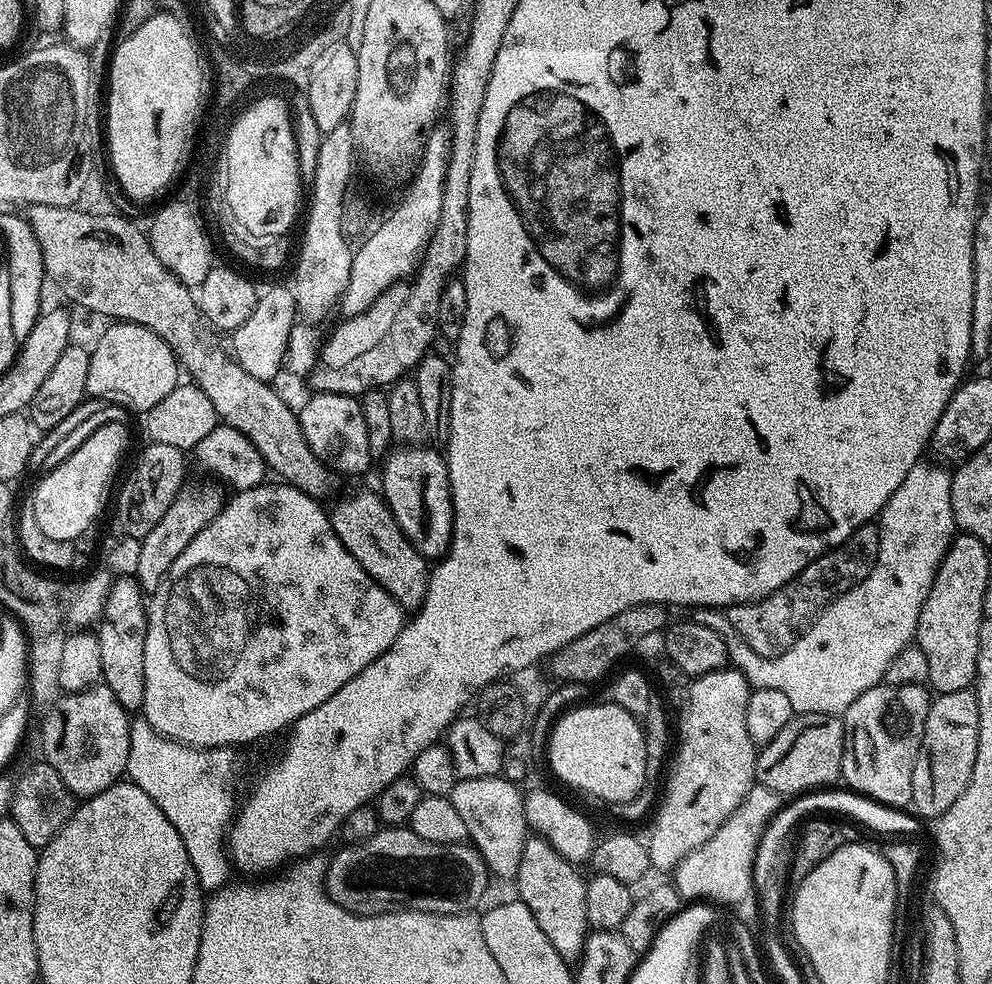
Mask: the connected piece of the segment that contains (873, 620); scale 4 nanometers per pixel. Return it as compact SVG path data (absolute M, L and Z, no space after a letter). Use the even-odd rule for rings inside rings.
M936 464L914 465L902 486L890 494L890 502L886 502L878 517L878 558L870 574L861 584L831 600L781 656L766 658L754 654L730 626L730 618L723 609L695 608L689 613L693 624L710 626L726 642L731 667L748 679L749 689L779 690L786 694L796 714L817 712L834 716L843 714L866 690L883 681L894 654L900 654L916 639L918 614L922 614L926 594L934 586L934 578L957 531L950 510L952 472Z

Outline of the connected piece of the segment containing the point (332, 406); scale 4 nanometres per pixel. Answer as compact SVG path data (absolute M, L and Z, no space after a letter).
M317 392L298 408L304 441L314 455L328 465L333 472L344 476L356 476L373 463L370 454L367 428L363 422L360 401L355 396L343 396L333 392Z

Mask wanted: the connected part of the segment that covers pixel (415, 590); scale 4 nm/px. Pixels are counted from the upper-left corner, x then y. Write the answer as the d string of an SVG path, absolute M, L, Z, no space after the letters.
M352 492L349 496L342 496L335 501L337 504L330 508L332 529L342 546L346 546L358 566L362 566L362 570L366 570L366 574L370 574L370 578L378 582L378 586L382 586L382 590L389 592L401 608L419 609L428 589L429 561L408 541L406 534L402 534L383 495Z

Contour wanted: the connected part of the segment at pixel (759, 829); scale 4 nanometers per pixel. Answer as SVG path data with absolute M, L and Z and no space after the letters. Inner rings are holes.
M758 782L753 784L746 798L742 798L742 802L734 810L734 814L730 814L730 818L726 818L726 822L718 826L715 834L701 848L686 854L686 858L682 858L682 862L676 865L674 887L681 901L701 900L733 906L747 901L752 896L752 888L754 892L752 871L757 858L756 851L769 822L780 813L781 807L781 793Z

